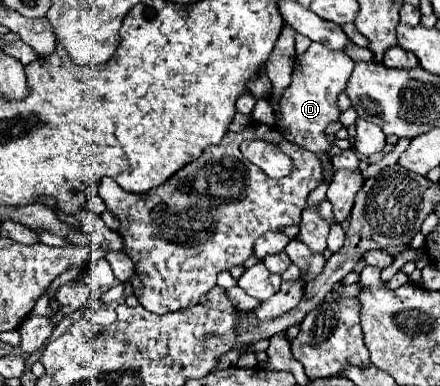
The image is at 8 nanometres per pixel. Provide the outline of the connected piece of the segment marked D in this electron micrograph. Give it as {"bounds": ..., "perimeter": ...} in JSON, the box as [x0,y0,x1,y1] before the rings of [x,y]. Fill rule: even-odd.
{"bounds":[275,44,353,182],"perimeter":[[[311,44],[301,56],[295,56],[293,72],[291,72],[291,84],[285,88],[281,94],[275,114],[275,126],[281,132],[287,142],[297,144],[309,152],[313,152],[321,160],[323,168],[323,180],[331,182],[331,144],[325,136],[325,128],[329,122],[339,120],[339,106],[337,106],[337,96],[345,90],[347,80],[353,72],[353,60],[345,52],[331,52],[323,44]]]}

